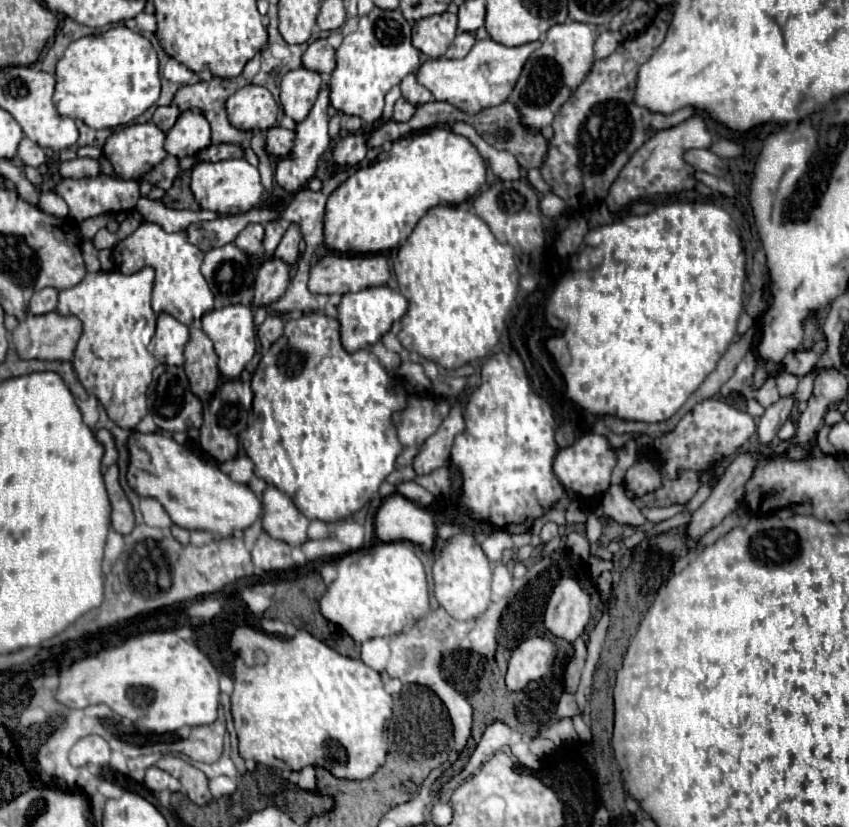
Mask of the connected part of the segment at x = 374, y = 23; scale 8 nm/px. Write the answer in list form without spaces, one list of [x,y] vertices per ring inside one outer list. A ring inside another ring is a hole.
[[[375,7],[359,19],[357,31],[345,35],[337,49],[337,67],[329,79],[331,105],[345,115],[357,115],[365,125],[375,125],[381,119],[385,95],[391,87],[421,65],[421,53],[411,43],[411,25],[399,9],[385,11]]]

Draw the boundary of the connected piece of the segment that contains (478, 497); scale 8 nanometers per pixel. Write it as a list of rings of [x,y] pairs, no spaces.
[[[497,353],[487,359],[481,369],[481,385],[469,395],[465,405],[465,431],[455,437],[451,449],[451,461],[461,469],[463,475],[463,507],[475,519],[487,519],[507,533],[525,533],[531,529],[533,521],[545,515],[555,501],[559,501],[565,491],[555,477],[551,465],[557,453],[555,445],[555,419],[549,403],[531,389],[529,377],[519,360],[518,371],[509,365],[505,353]]]

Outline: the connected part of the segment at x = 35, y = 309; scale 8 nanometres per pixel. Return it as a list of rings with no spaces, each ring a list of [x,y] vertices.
[[[47,287],[47,289],[41,289],[37,291],[33,297],[31,297],[31,313],[33,315],[43,315],[43,313],[49,313],[49,311],[55,311],[57,307],[57,297],[59,297],[59,291],[53,289],[53,287]]]

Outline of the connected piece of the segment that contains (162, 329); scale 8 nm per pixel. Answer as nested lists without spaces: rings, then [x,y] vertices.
[[[159,313],[157,331],[149,343],[149,353],[157,363],[183,365],[183,349],[189,341],[189,327],[173,319],[169,313]]]

